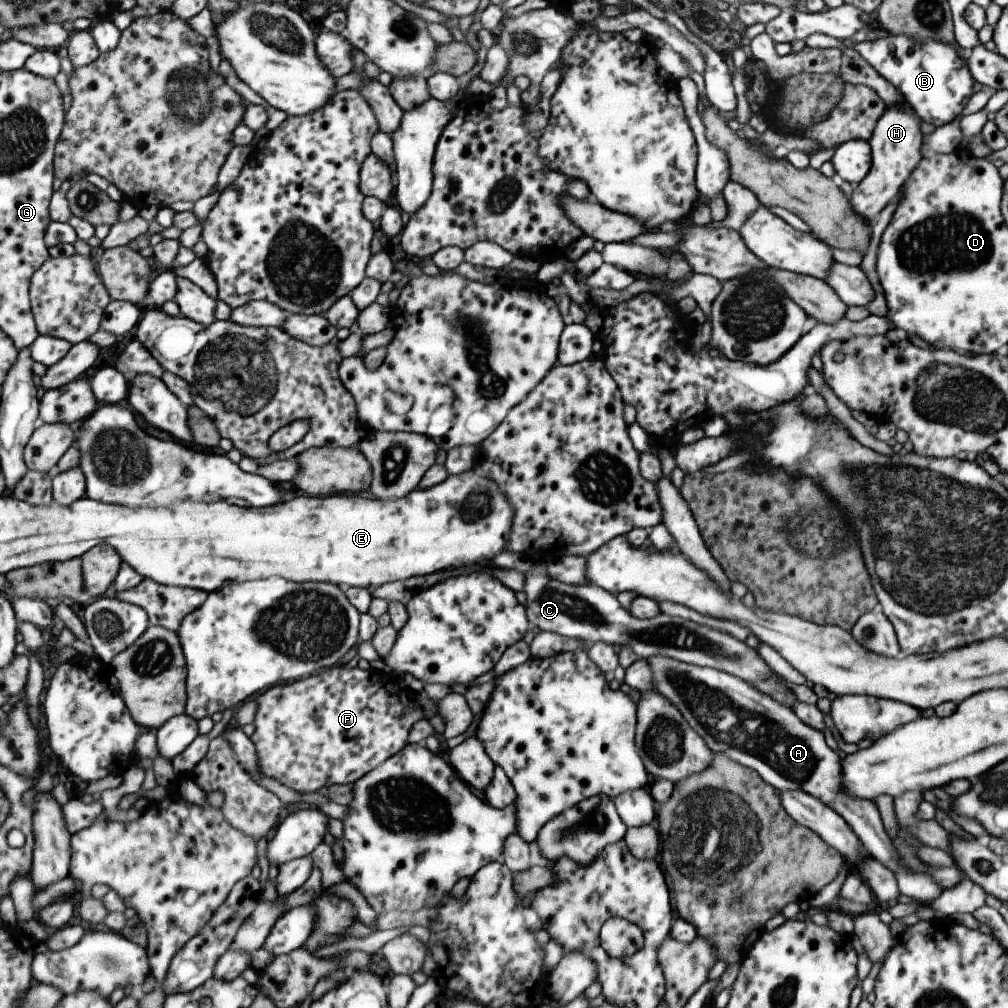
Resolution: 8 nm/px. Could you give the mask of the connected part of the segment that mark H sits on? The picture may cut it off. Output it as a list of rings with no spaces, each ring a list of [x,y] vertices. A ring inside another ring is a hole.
[[[897,103],[886,105],[883,114],[877,119],[868,140],[871,155],[869,170],[855,186],[847,190],[852,209],[863,217],[867,224],[884,206],[896,200],[900,186],[921,160],[920,124],[920,118],[913,111],[906,111]]]

